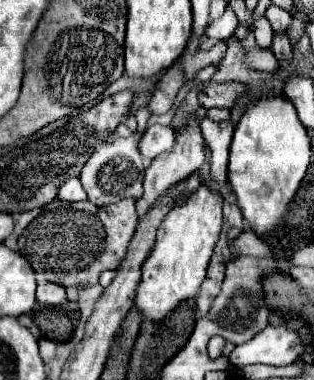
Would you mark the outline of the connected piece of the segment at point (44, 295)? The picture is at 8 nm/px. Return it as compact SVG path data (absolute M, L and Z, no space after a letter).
M57 283L37 285L37 301L41 305L61 305L65 301L65 287Z

